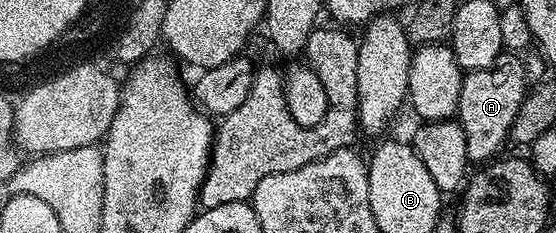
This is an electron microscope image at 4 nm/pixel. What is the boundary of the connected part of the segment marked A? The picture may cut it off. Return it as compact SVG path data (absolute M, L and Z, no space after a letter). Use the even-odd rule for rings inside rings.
M515 56L508 58L508 62L500 61L487 70L468 70L463 75L457 121L465 132L468 159L479 162L475 164L490 163L500 153L498 150L508 145L513 120L517 120L517 112L529 93L522 61Z

